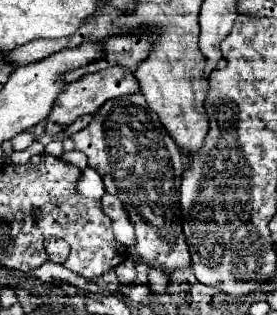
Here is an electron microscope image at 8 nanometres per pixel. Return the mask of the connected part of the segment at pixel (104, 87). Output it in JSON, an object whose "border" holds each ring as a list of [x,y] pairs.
{"border":[[[108,67],[104,71],[92,73],[92,75],[84,75],[82,79],[70,83],[64,93],[56,99],[50,115],[48,115],[48,125],[46,125],[46,133],[48,135],[58,135],[60,131],[64,131],[68,125],[72,125],[80,115],[86,113],[96,113],[106,101],[122,97],[122,95],[130,95],[130,93],[138,93],[138,79],[134,77],[134,73],[126,67]]]}

